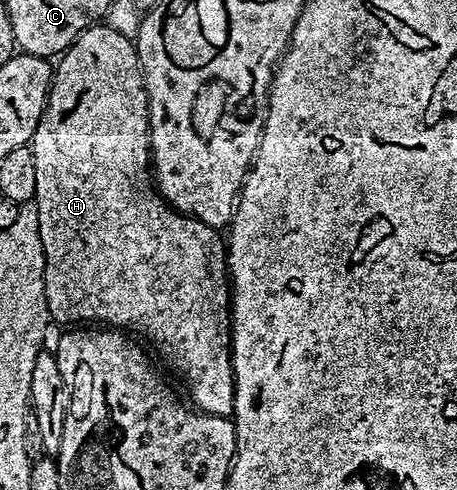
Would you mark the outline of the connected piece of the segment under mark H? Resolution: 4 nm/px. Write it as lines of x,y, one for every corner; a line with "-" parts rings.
105,25
88,27
74,38
74,46
63,51
57,63
46,108
28,144
34,158
36,193
32,201
38,206
36,239
38,235
42,242
42,280
49,318
70,323
66,325
87,319
90,325
109,325
151,339
190,386
189,402
197,410
206,415
233,416
227,248
218,240
215,228
181,215
152,186
150,110
135,40

